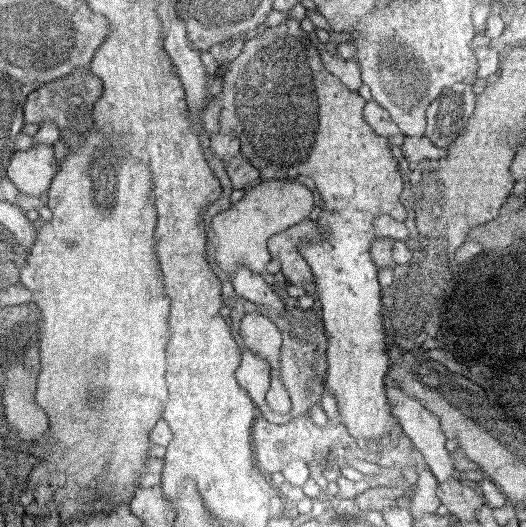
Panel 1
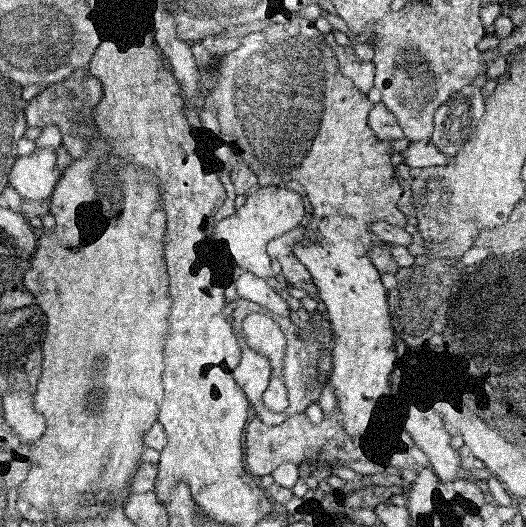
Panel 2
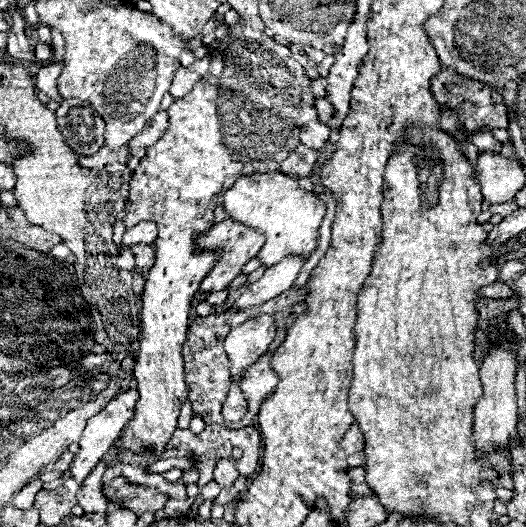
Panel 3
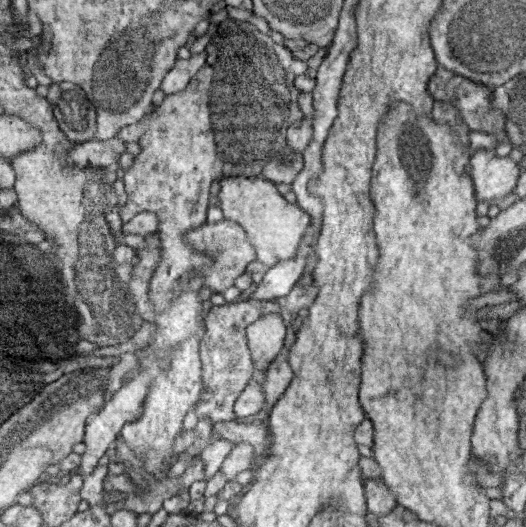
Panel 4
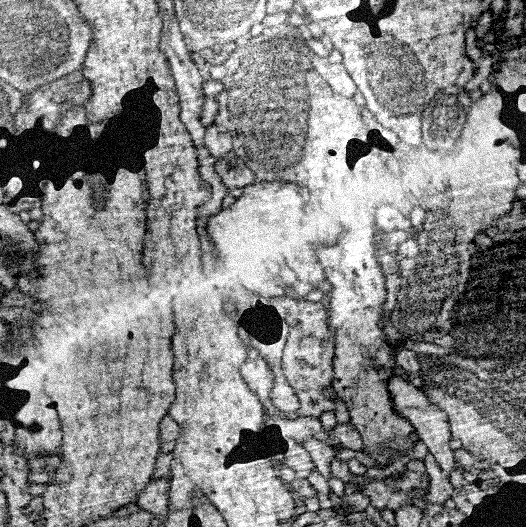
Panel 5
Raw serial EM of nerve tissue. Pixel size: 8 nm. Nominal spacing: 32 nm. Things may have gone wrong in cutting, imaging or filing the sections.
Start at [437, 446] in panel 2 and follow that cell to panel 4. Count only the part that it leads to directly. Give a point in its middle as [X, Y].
[126, 405]

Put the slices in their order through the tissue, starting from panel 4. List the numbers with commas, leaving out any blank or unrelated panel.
4, 5, 3, 1, 2

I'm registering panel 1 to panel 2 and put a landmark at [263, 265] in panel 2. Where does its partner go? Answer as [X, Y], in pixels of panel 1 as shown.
[262, 262]

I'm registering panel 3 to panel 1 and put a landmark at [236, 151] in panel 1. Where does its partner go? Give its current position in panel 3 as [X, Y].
[304, 144]

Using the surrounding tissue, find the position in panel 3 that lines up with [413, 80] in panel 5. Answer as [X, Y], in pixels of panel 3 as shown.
[112, 89]

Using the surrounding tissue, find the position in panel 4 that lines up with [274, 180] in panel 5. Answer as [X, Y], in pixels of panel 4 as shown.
[244, 176]

